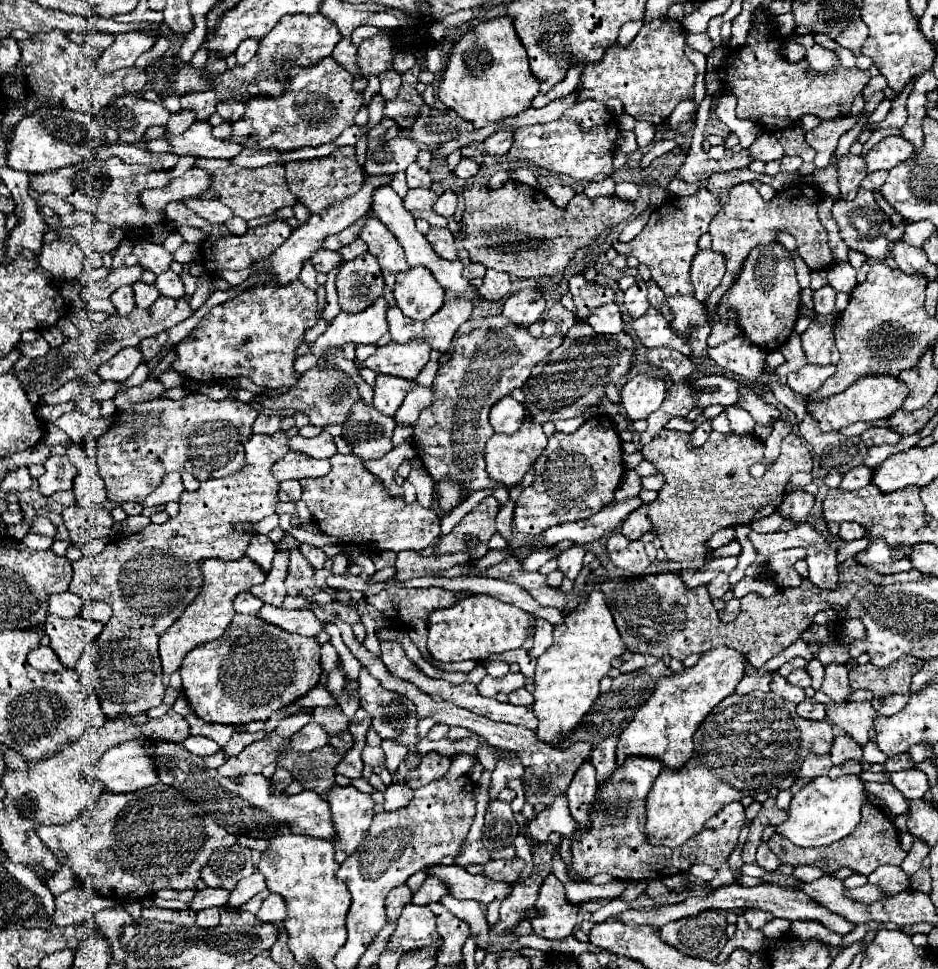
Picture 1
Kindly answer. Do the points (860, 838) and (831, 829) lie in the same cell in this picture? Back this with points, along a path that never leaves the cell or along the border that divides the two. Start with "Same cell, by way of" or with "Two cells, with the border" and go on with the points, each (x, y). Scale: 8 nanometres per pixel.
Two cells, with the border (782, 836), (786, 837), (791, 843), (806, 848), (822, 848), (834, 842), (844, 840), (859, 825), (861, 809), (867, 802)

